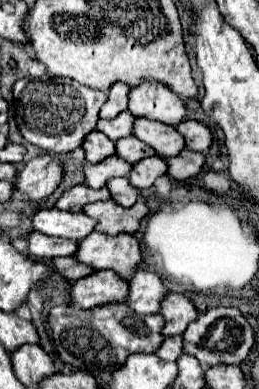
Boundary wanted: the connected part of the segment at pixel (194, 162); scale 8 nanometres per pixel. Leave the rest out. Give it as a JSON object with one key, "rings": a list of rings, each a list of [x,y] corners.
{"rings":[[[181,151],[177,157],[167,159],[169,165],[169,177],[175,181],[187,181],[193,179],[201,173],[203,165],[205,165],[205,155],[203,153],[195,153],[195,151]]]}

